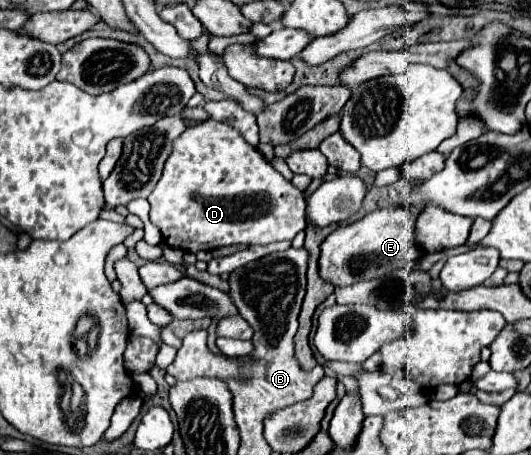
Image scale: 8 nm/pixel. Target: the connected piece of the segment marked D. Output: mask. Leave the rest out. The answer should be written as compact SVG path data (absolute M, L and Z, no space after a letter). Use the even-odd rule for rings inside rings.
M207 120L207 122L197 122L193 126L189 126L175 142L173 142L173 152L169 154L165 168L163 168L163 176L157 182L155 190L149 194L149 204L151 204L151 224L155 224L161 230L163 242L171 248L181 248L185 252L193 252L197 254L199 250L213 250L219 246L233 246L233 244L271 244L271 242L281 242L281 240L293 240L297 236L297 232L301 232L305 228L305 196L303 192L299 192L289 180L285 180L259 152L257 148L249 146L245 142L245 138L241 138L241 134L227 122L217 122L217 120Z

